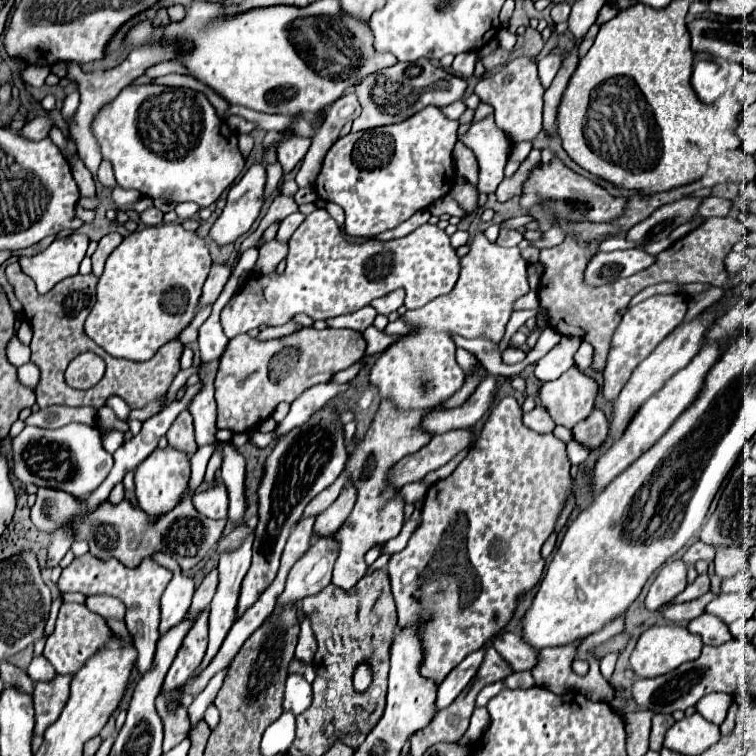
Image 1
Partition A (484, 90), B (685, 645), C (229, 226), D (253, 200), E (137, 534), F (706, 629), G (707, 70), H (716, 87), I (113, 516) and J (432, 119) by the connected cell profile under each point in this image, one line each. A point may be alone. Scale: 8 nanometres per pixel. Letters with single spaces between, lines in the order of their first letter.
A
B
C D
E I
F
G H
J

